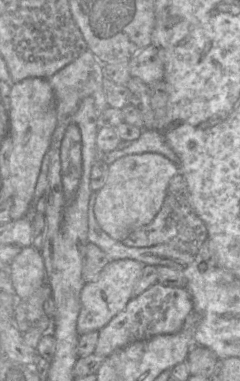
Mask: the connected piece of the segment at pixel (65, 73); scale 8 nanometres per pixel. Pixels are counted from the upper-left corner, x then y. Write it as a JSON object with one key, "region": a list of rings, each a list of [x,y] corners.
{"region":[[[86,50],[47,80],[56,100],[58,119],[70,116],[86,97],[95,101],[101,115],[108,106],[104,93],[103,63]]]}

